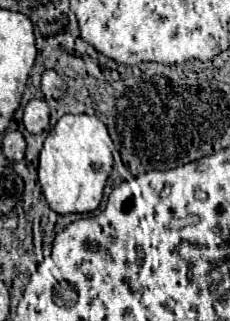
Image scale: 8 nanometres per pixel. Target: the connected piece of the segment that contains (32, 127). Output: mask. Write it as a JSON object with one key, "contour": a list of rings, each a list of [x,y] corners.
{"contour":[[[30,99],[24,107],[24,127],[30,133],[42,133],[48,127],[48,103],[44,99]]]}

